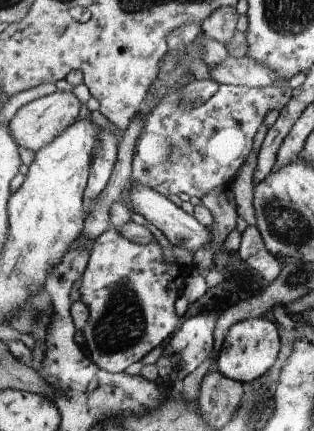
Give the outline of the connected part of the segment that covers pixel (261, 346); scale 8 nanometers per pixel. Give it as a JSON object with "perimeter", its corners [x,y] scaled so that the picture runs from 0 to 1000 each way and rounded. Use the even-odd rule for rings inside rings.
{"perimeter":[[[841,733],[768,745],[742,754],[723,773],[685,854],[720,875],[761,884],[768,891],[796,891],[812,879],[831,879],[882,838],[882,824],[895,810],[892,782],[889,759]]]}

